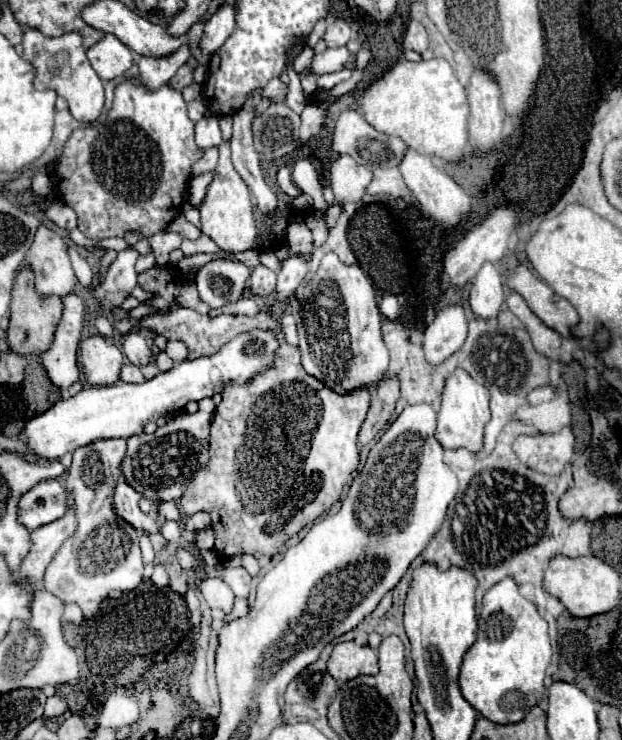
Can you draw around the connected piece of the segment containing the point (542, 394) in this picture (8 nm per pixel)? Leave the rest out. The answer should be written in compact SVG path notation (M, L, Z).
M543 386L543 388L535 388L535 390L527 396L527 400L529 400L531 404L539 404L539 402L549 402L549 400L553 400L555 396L557 396L557 390L555 390L555 388Z

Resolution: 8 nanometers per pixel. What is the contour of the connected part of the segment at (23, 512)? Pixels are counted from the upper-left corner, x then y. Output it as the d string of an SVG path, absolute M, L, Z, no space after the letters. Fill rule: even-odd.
M57 480L39 482L27 494L21 496L19 502L19 520L35 530L49 522L59 520L67 512L67 492Z

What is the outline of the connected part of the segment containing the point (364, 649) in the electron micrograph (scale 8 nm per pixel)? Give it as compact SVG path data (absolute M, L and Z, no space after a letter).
M339 642L333 648L327 670L335 680L347 682L361 674L377 674L377 652L369 646L359 646L355 642Z

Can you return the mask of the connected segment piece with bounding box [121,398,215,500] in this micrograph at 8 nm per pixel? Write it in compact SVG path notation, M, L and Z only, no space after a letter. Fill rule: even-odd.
M203 400L203 406L197 414L177 414L167 420L165 426L157 428L155 434L137 434L127 440L127 458L121 464L125 480L149 500L179 500L185 494L185 484L189 484L189 474L207 464L207 454L197 456L193 446L197 444L199 434L207 434L209 444L209 426L215 416L215 402Z

